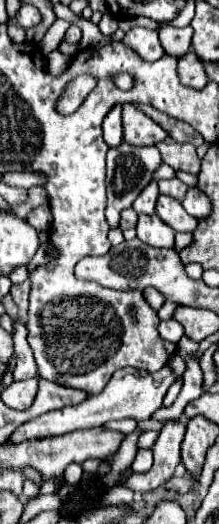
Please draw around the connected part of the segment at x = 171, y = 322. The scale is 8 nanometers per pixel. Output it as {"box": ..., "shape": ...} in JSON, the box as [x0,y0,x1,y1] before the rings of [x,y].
{"box":[159,319,185,343],"shape":[[[167,319],[167,321],[161,321],[159,323],[159,333],[163,335],[165,341],[177,343],[183,337],[185,331],[183,331],[183,325],[177,319]]]}

